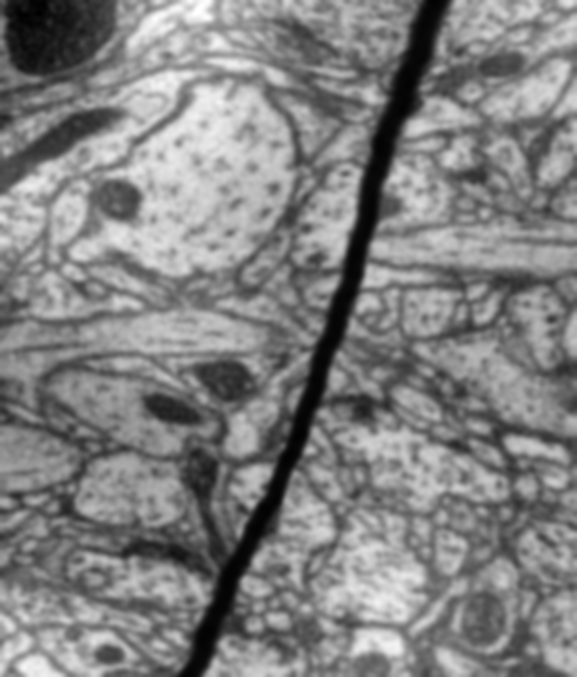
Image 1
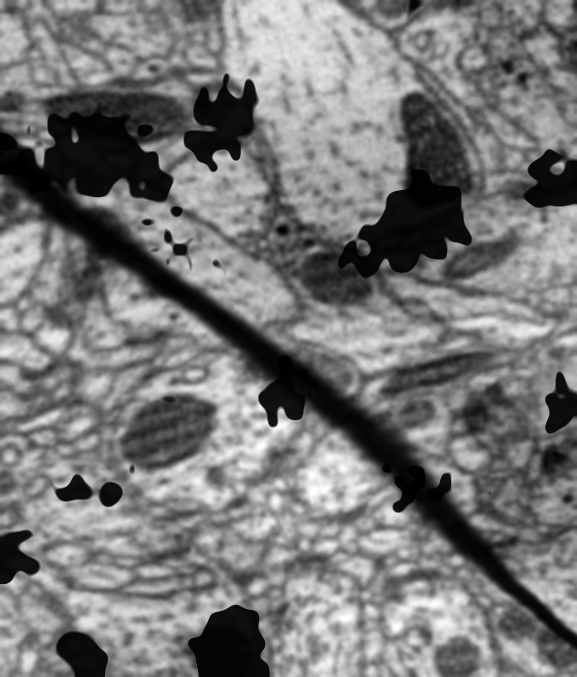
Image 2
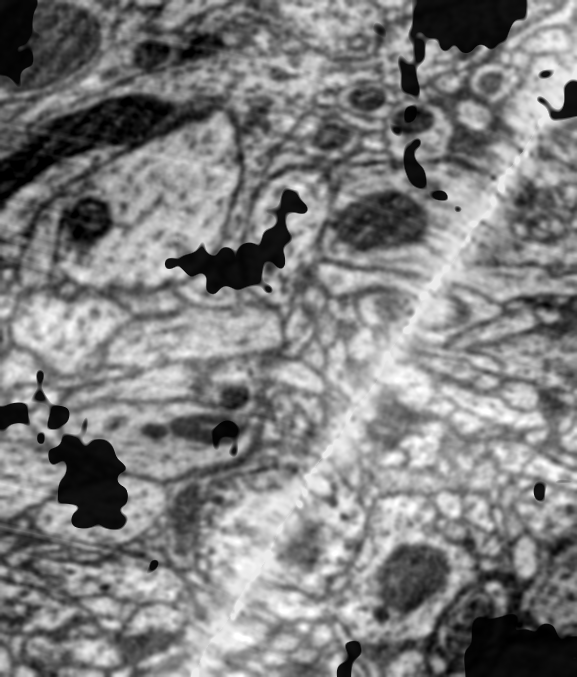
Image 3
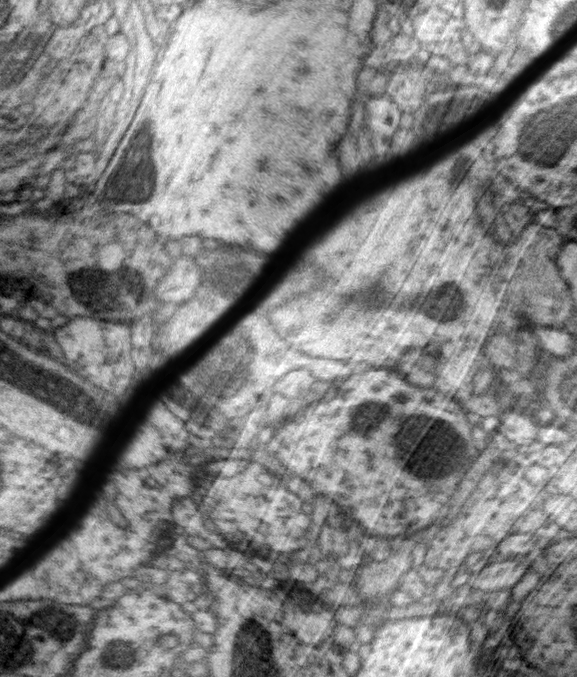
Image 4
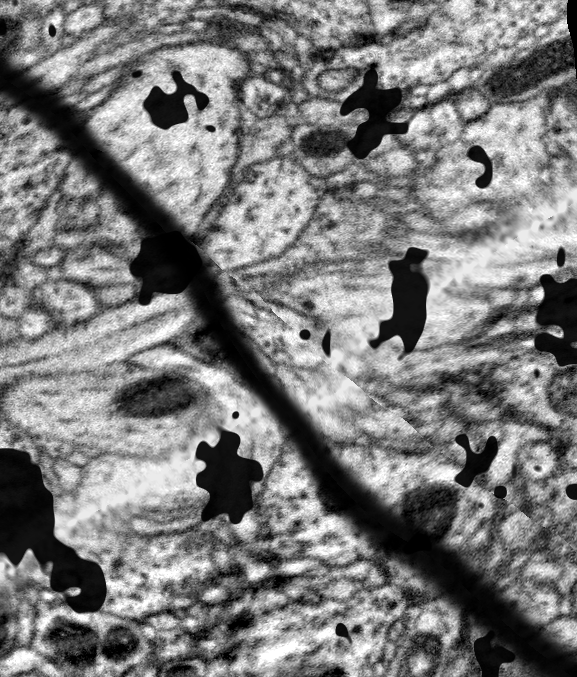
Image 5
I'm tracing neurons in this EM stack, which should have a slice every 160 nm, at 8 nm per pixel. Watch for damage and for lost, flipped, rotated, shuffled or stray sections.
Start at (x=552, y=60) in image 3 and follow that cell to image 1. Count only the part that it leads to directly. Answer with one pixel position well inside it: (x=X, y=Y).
(x=525, y=102)

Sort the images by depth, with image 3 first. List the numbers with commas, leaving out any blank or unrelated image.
3, 1, 5, 4, 2

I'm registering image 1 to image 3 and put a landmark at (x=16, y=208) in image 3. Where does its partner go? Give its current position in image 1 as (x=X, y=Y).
(x=28, y=198)

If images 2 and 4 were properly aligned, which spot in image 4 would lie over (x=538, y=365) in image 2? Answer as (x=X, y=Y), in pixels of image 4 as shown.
(x=64, y=375)

